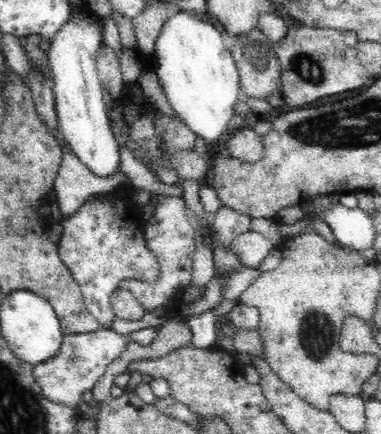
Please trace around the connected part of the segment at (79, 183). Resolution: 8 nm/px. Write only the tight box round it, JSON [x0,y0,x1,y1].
[54,147,130,219]

